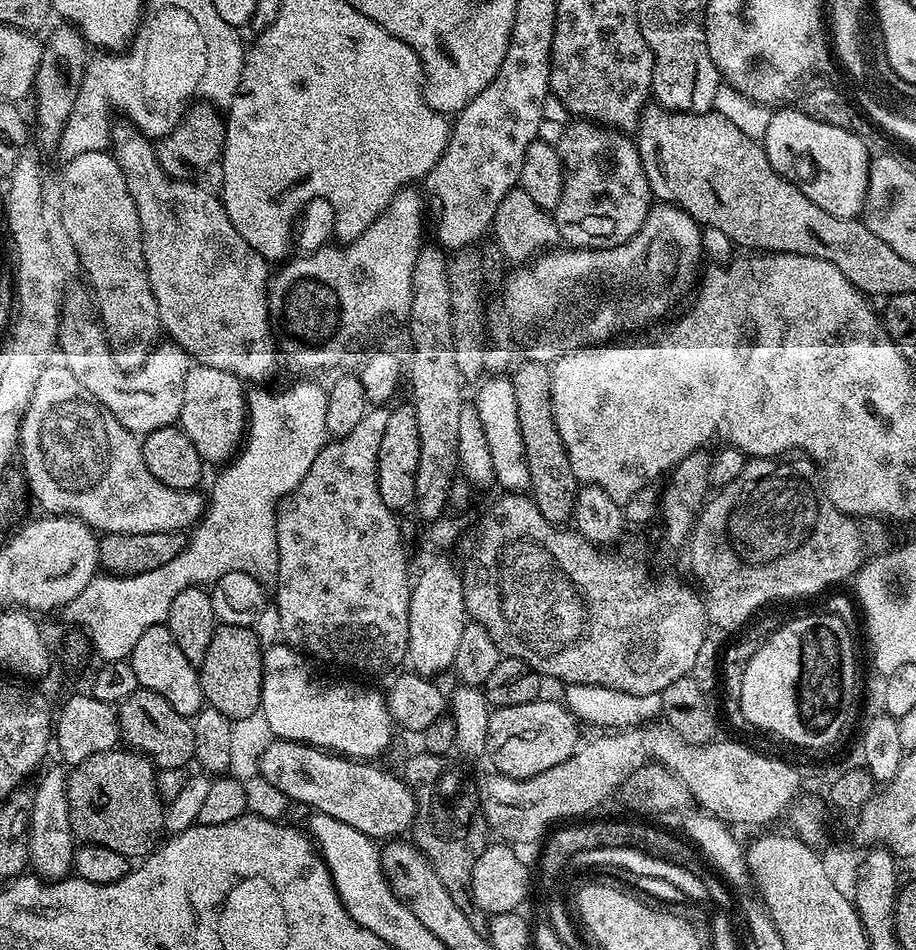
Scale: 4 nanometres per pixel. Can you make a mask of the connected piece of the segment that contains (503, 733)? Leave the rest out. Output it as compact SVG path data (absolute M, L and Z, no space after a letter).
M537 698L521 706L493 709L488 717L485 751L490 754L491 767L514 776L548 770L573 755L580 744L579 719L561 701Z

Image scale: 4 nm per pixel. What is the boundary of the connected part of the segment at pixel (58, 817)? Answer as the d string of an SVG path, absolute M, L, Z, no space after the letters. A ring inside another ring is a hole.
M60 768L50 769L34 787L32 818L28 827L28 862L31 871L48 882L62 880L72 872L72 855L77 850L72 835L72 811L68 805L68 772Z

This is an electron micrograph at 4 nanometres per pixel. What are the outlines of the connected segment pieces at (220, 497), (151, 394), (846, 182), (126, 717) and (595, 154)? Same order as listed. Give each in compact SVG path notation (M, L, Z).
M296 384L289 390L289 392L249 391L247 393L246 435L243 437L242 447L223 465L223 467L220 468L222 469L220 477L218 477L212 484L212 500L210 496L202 519L191 529L190 537L187 539L184 552L178 554L176 564L172 564L172 568L168 568L168 576L172 576L172 588L182 590L189 586L211 586L216 583L218 578L222 578L222 574L230 574L231 572L239 572L247 569L249 567L248 563L250 563L259 552L271 553L273 549L275 549L276 511L280 509L280 502L300 485L302 478L306 478L306 470L310 470L314 458L318 458L318 454L324 447L326 447L326 441L329 439L330 435L326 426L327 396L327 391L325 391L324 388L320 389L316 384Z
M72 296L69 300L67 297L63 301L58 348L59 351L64 351L63 363L74 374L74 378L78 378L78 382L82 382L82 386L86 386L90 390L90 394L95 400L103 408L110 410L110 414L114 414L114 418L118 418L118 422L122 422L122 426L126 426L126 430L136 433L137 437L143 438L159 428L173 427L179 421L182 410L184 378L190 369L189 354L177 343L166 342L161 348L153 347L143 364L131 369L133 372L124 373L122 369L115 368L108 361L114 356L112 345L109 344L103 327L93 317L92 320L84 313L82 297Z
M807 112L794 114L794 128L770 126L762 141L770 166L778 175L795 184L810 202L822 206L826 214L857 219L868 198L869 145L839 124L820 123Z
M137 688L134 694L130 694L118 705L118 719L120 721L120 739L131 751L143 752L145 756L151 758L161 769L187 769L187 764L193 763L196 755L194 746L194 730L189 717L178 714L162 694L158 694L149 688Z
M583 118L571 122L558 145L564 167L564 189L554 219L560 239L572 248L613 248L625 244L638 234L654 203L640 152L619 131Z

